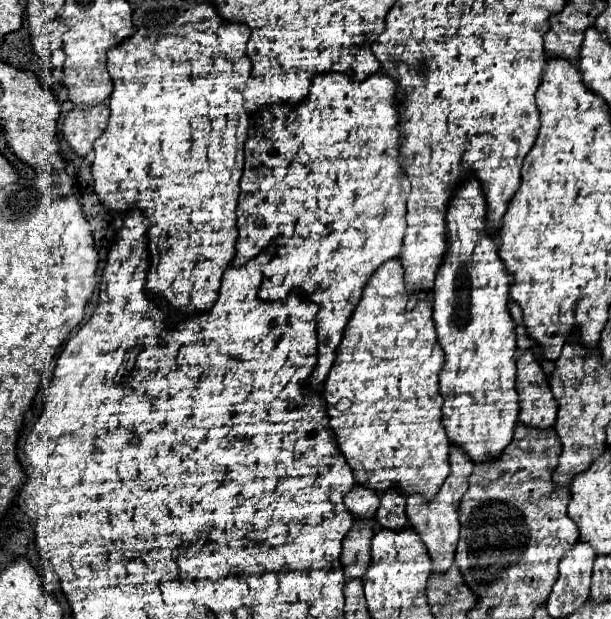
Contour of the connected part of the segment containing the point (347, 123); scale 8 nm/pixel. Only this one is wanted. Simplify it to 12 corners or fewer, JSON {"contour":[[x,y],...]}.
{"contour":[[329,72],[251,116],[257,298],[319,306],[323,394],[409,180],[395,80]]}

